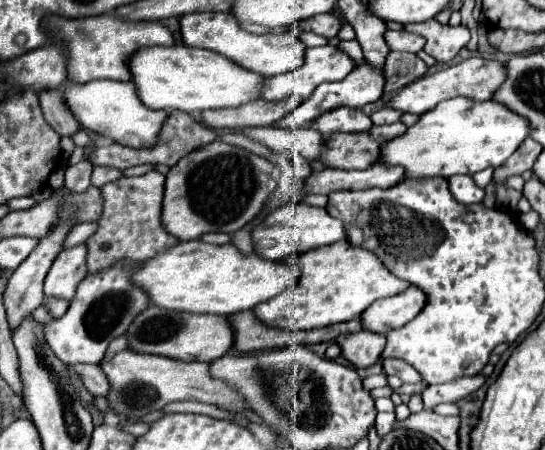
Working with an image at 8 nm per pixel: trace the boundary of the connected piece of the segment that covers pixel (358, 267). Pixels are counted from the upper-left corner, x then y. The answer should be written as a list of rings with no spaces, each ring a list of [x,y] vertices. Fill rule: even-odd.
[[[348,240],[304,252],[288,262],[300,268],[302,278],[282,294],[254,308],[254,314],[272,328],[312,330],[338,322],[348,322],[358,318],[372,302],[396,296],[410,286],[406,280],[400,280],[396,274],[384,268],[382,260],[374,252],[354,246]]]

